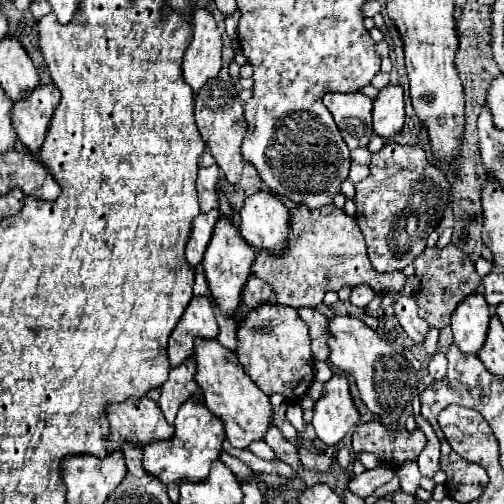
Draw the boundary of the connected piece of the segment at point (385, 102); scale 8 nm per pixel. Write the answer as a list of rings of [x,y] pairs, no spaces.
[[[388,84],[374,100],[374,132],[382,138],[394,136],[404,124],[404,90],[400,84]]]

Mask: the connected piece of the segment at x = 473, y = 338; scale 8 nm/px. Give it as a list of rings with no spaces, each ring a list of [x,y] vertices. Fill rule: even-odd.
[[[470,294],[452,312],[450,326],[454,334],[454,344],[466,354],[478,354],[486,340],[490,322],[490,306],[482,294]]]

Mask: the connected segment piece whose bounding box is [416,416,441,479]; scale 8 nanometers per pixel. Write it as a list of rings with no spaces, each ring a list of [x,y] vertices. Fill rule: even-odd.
[[[416,416],[416,424],[420,426],[420,430],[422,430],[422,432],[426,434],[426,438],[428,438],[428,444],[426,444],[426,448],[420,452],[420,456],[418,456],[416,462],[418,462],[420,474],[426,476],[426,478],[432,479],[440,470],[441,444],[432,426],[430,426],[422,416]]]

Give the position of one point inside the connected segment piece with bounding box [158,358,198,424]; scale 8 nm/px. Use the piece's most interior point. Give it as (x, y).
(180, 386)

